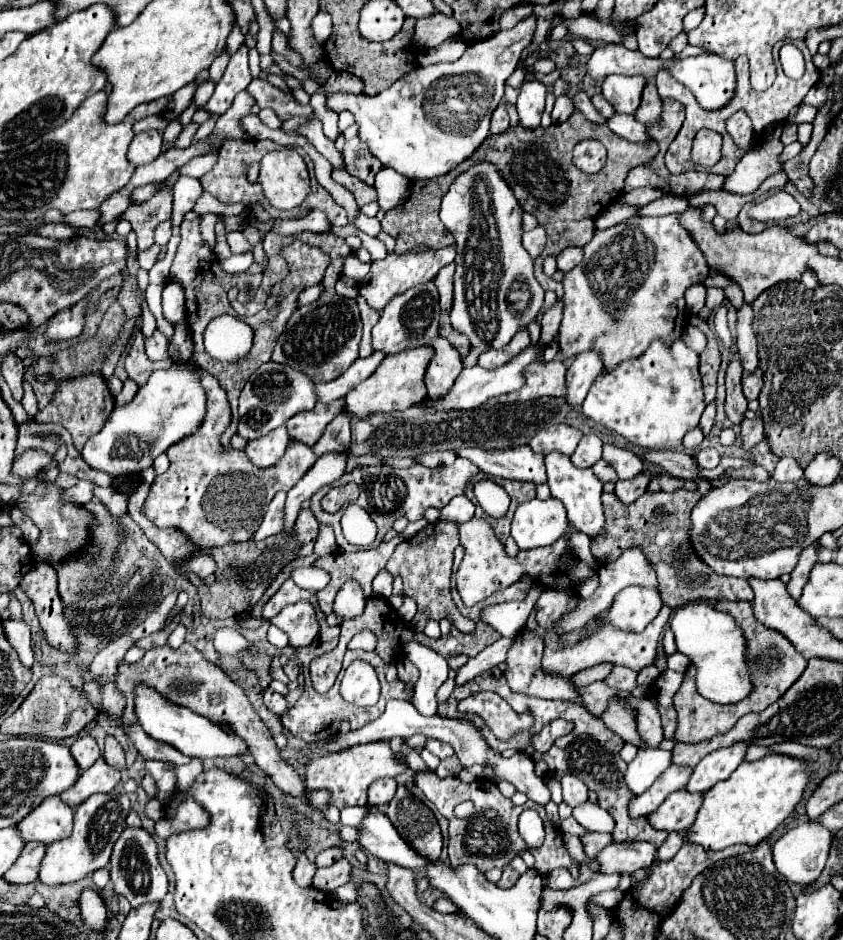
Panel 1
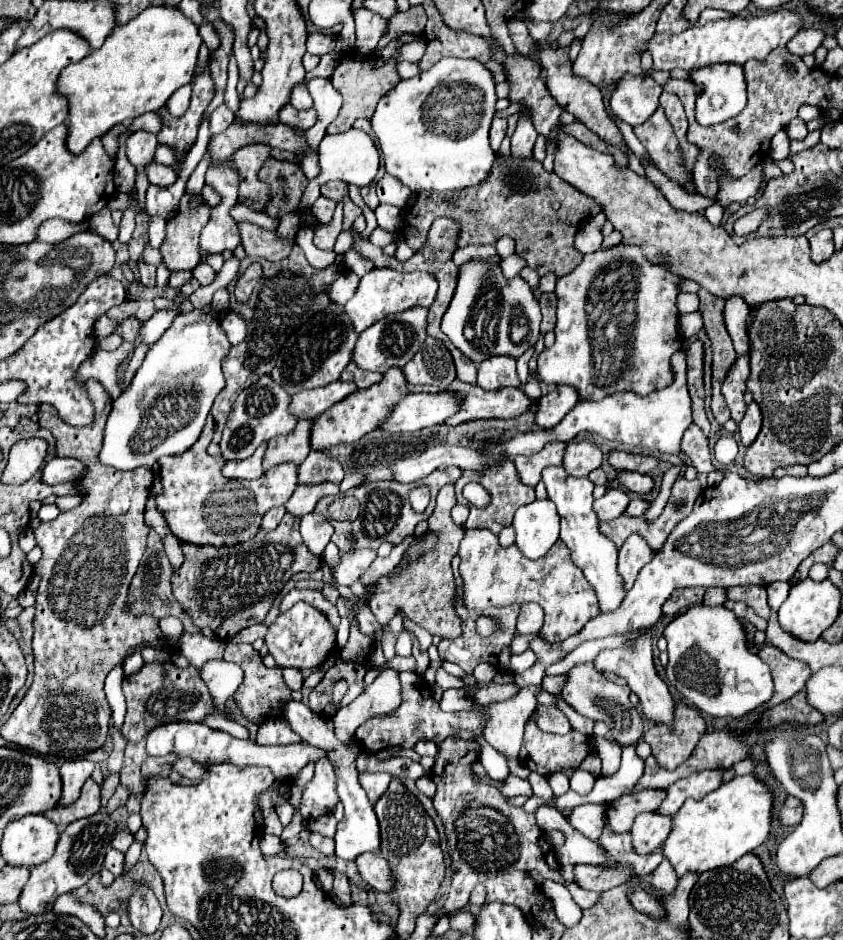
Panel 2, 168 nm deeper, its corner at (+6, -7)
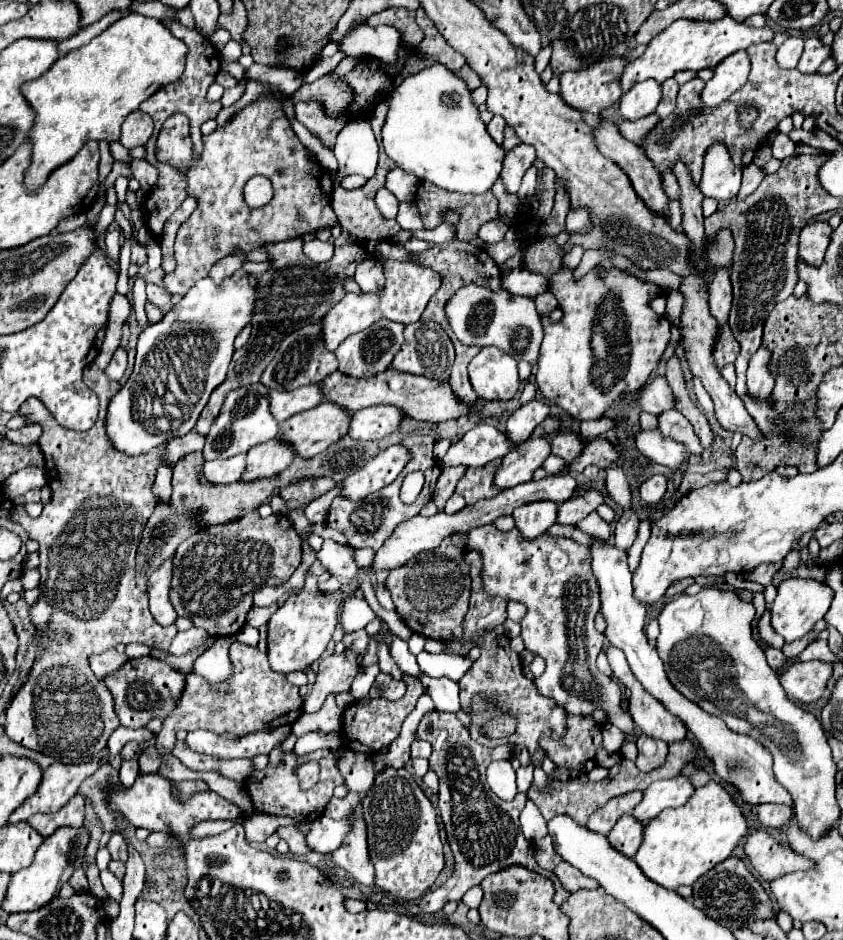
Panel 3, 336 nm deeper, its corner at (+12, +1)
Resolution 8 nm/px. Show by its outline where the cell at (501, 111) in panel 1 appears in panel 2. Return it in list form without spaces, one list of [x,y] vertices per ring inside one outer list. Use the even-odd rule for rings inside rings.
[[[494,118],[492,128],[490,128],[490,144],[492,144],[494,150],[500,146],[504,136],[506,136],[506,120],[504,118]]]

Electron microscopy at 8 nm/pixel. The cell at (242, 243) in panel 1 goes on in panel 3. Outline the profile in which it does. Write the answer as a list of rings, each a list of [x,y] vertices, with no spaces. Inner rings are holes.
[[[122,346],[116,348],[116,352],[114,352],[110,364],[108,364],[106,370],[104,370],[106,376],[108,376],[110,380],[120,380],[122,374],[124,374],[124,370],[126,370],[126,362],[128,362],[128,358],[126,358],[126,350],[124,350]]]

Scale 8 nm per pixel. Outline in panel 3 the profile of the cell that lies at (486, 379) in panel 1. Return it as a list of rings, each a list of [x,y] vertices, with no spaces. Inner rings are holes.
[[[396,406],[364,408],[352,414],[348,434],[356,440],[382,440],[398,430],[402,418],[406,418],[406,414]]]

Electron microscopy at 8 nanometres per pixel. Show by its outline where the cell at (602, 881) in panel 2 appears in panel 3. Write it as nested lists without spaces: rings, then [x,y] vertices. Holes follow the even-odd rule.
[[[560,862],[558,868],[554,870],[554,874],[560,878],[562,886],[568,888],[570,892],[582,890],[582,888],[598,888],[598,882],[580,874],[580,870],[576,870],[574,866],[570,866],[568,862]]]

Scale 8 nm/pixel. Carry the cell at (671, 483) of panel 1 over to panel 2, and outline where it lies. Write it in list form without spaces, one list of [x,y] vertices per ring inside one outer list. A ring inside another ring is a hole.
[[[634,498],[634,500],[630,500],[630,504],[626,508],[626,514],[628,516],[642,516],[646,512],[646,508],[648,508],[648,502],[644,502],[640,498]]]

